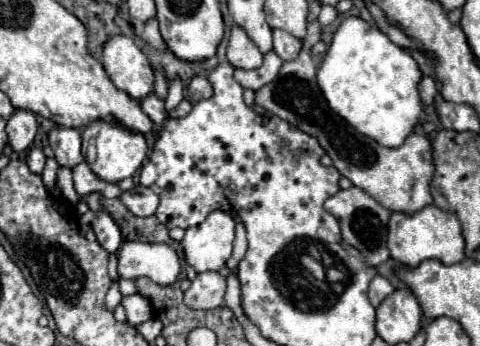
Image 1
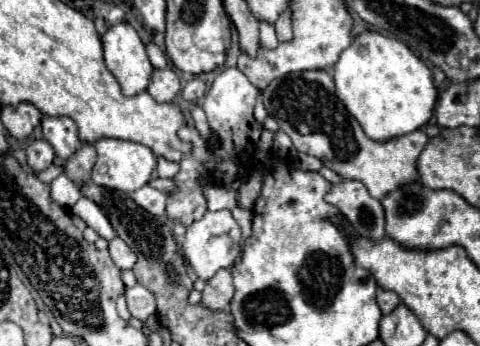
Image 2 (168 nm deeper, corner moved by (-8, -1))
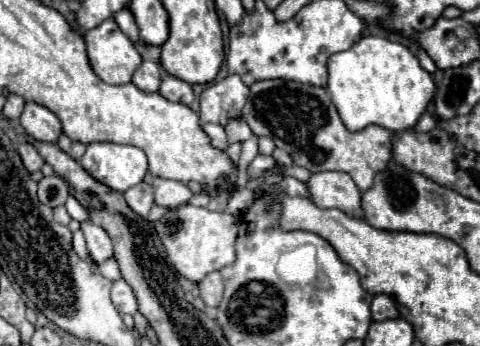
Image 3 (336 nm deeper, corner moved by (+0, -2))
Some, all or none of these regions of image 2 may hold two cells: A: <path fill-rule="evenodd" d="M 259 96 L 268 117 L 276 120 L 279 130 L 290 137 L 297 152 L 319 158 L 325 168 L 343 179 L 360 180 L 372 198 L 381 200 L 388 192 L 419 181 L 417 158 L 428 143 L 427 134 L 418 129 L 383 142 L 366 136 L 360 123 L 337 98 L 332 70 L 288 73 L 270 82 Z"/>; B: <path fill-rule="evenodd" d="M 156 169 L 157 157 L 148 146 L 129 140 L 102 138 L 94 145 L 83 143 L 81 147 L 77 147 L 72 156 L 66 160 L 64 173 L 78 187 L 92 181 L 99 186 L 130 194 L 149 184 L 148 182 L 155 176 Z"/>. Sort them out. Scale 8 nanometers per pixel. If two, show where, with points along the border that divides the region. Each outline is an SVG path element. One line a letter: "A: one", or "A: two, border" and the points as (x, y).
A: one
B: two, border (94, 145), (96, 158), (90, 170), (89, 177), (91, 180)

